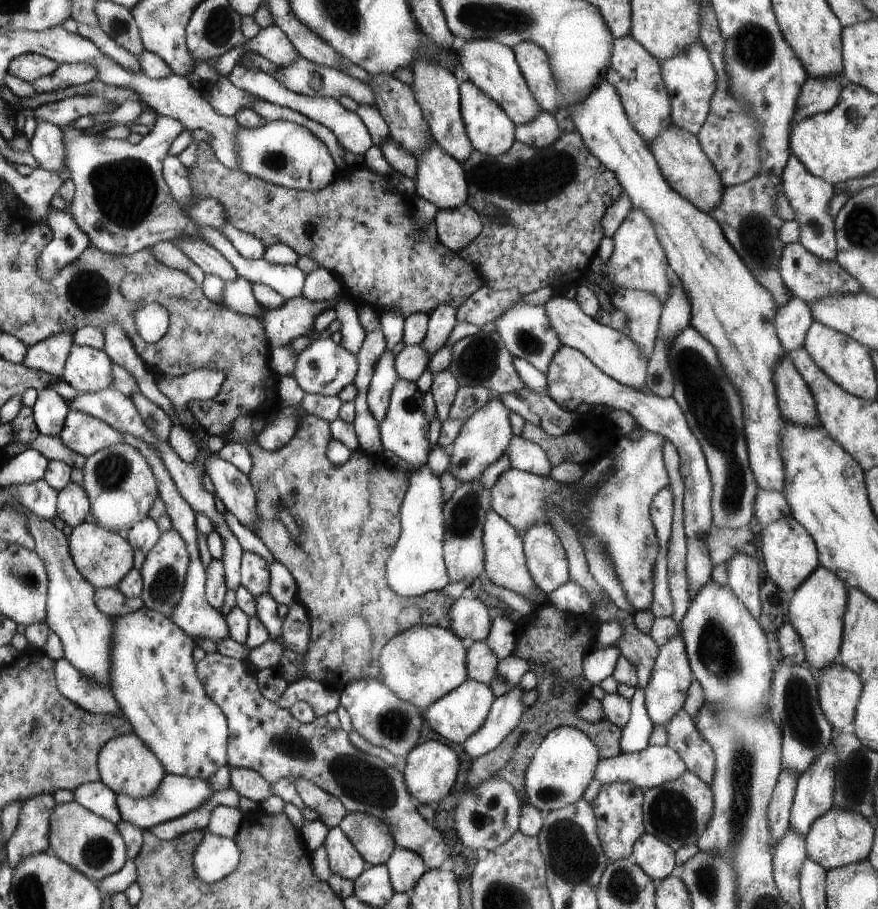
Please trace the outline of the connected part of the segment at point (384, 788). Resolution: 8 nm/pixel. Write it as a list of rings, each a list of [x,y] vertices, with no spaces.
[[[219,652],[207,654],[197,664],[197,674],[207,694],[227,716],[227,766],[255,770],[271,784],[281,776],[315,782],[325,792],[337,796],[347,812],[361,812],[383,820],[391,828],[397,848],[413,850],[429,870],[439,870],[449,858],[449,848],[443,844],[441,834],[421,816],[417,800],[413,800],[405,786],[403,774],[387,764],[387,760],[359,750],[341,728],[337,712],[303,724],[289,710],[281,710],[263,696],[257,678],[245,674],[241,664],[241,660],[227,658]]]

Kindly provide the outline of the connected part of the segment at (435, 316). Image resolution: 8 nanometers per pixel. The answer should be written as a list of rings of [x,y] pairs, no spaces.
[[[449,304],[435,306],[435,310],[429,314],[429,328],[425,334],[427,338],[419,344],[421,348],[425,348],[429,358],[445,344],[447,336],[451,334],[451,330],[457,322],[459,322],[457,320],[457,308],[453,308]]]

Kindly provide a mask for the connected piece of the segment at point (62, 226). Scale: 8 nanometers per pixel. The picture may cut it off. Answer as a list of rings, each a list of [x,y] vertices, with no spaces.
[[[69,206],[63,212],[49,210],[47,226],[53,230],[53,238],[39,256],[39,276],[43,280],[49,280],[63,266],[75,262],[77,256],[91,246],[89,236],[71,218]]]

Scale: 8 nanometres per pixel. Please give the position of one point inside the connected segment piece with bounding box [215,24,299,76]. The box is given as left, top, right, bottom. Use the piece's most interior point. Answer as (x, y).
(270, 42)

